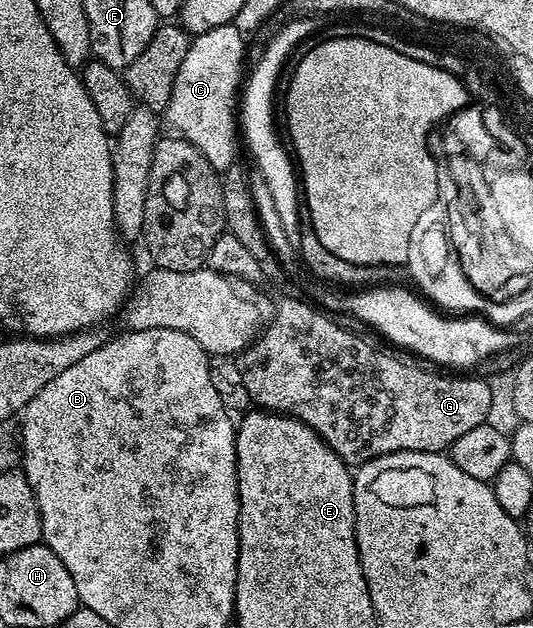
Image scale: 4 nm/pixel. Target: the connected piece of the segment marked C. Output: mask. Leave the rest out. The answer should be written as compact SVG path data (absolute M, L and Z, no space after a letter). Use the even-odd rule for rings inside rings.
M227 23L226 25L218 25L218 29L210 29L206 33L202 33L201 35L195 36L195 38L193 38L191 40L191 42L189 42L189 44L188 44L188 52L186 53L186 61L182 61L182 69L178 69L178 77L176 77L174 79L174 89L170 93L170 101L168 102L168 107L162 113L163 118L166 120L166 123L167 123L166 118L168 118L169 125L172 126L174 130L176 130L173 132L175 132L175 134L177 136L179 136L179 138L185 139L186 141L190 141L190 145L194 145L196 148L198 148L198 150L200 150L200 152L202 153L202 157L206 157L206 161L210 161L210 165L218 173L223 173L223 172L227 171L228 168L232 166L234 160L237 158L237 155L236 155L236 135L237 135L237 139L238 139L238 92L241 90L241 87L242 87L242 74L240 75L240 70L242 70L244 67L244 39L245 39L245 36L232 23Z

